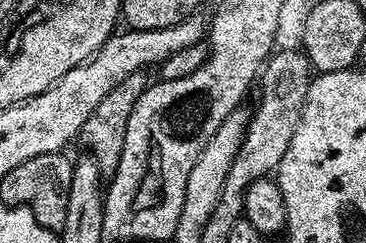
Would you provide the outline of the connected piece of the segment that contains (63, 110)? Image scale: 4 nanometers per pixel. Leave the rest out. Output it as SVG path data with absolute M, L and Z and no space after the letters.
M181 22L171 24L168 28L149 27L147 30L123 30L117 31L109 36L108 41L96 51L93 56L88 57L84 63L74 66L70 70L66 70L66 74L62 74L62 78L58 78L46 90L42 90L42 94L37 96L28 96L25 99L24 112L22 108L22 148L25 153L33 154L38 152L59 152L67 149L68 143L75 141L82 131L82 124L86 122L86 118L90 118L90 114L94 114L98 102L102 102L102 98L109 94L114 86L118 86L118 82L122 82L125 78L130 78L130 74L135 72L144 72L148 67L159 66L170 54L178 54L178 50L185 48L190 42L188 36L187 23Z

